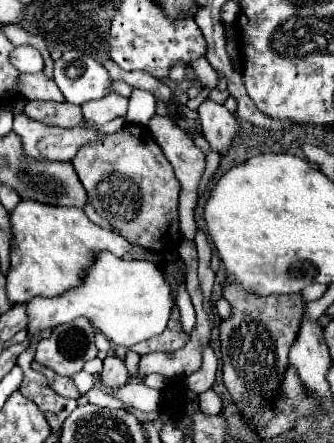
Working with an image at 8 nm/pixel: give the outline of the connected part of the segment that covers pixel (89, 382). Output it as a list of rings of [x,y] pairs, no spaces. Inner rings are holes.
[[[79,371],[79,373],[77,373],[77,375],[73,375],[71,379],[73,379],[75,387],[77,387],[81,393],[87,393],[87,391],[95,385],[95,377],[93,377],[93,375],[89,375],[89,373],[85,373],[85,371]]]

